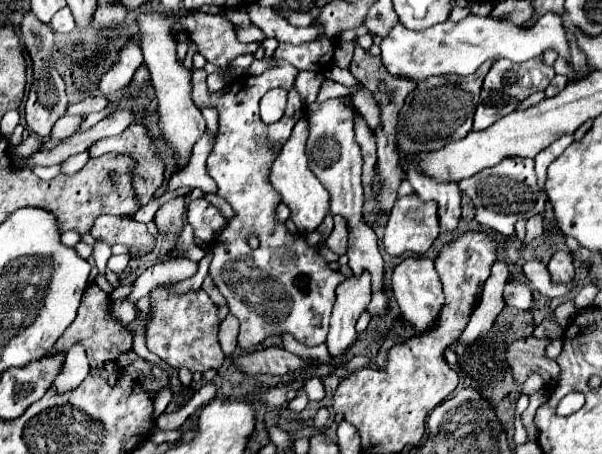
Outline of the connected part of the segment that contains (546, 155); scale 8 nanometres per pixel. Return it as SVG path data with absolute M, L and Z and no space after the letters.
M567 135L567 137L561 137L557 139L555 143L551 143L549 147L545 147L537 157L535 157L535 171L537 177L539 177L539 186L545 191L543 183L546 181L547 167L575 141L573 135Z

